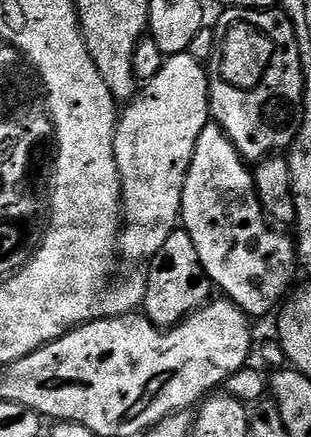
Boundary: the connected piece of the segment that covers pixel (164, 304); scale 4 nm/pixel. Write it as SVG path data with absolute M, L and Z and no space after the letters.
M183 226L176 227L166 238L166 243L147 261L148 272L144 276L143 315L156 328L172 328L186 319L191 312L197 312L207 304L214 292L214 285L209 280L194 241Z

